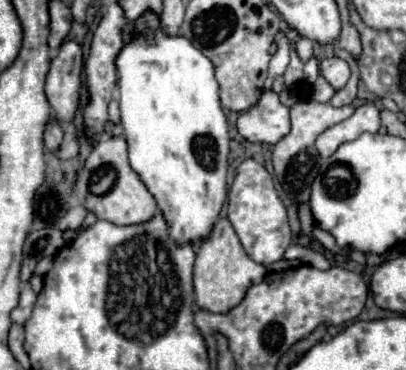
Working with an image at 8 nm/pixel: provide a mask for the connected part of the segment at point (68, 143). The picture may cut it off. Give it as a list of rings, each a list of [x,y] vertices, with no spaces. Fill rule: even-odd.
[[[74,124],[64,126],[64,140],[62,140],[60,148],[56,150],[56,156],[62,158],[62,160],[78,156],[78,140],[76,140],[76,128],[74,128]]]

